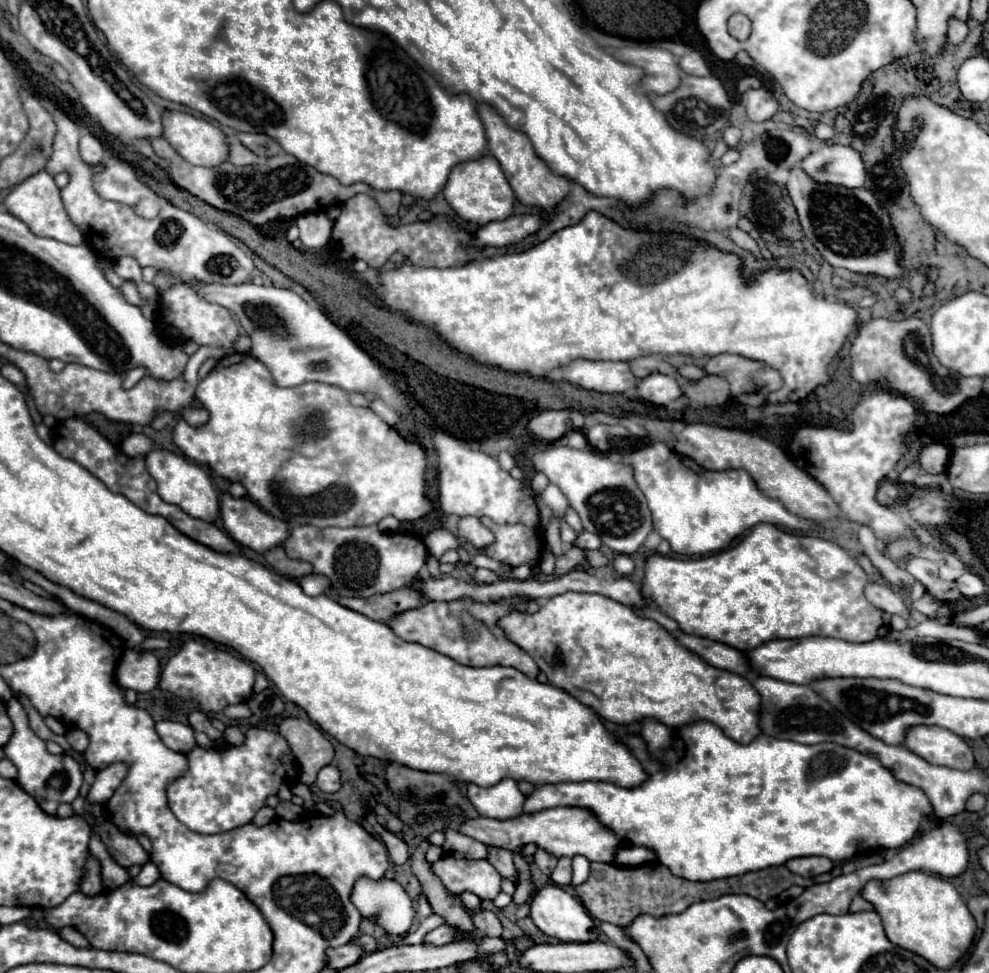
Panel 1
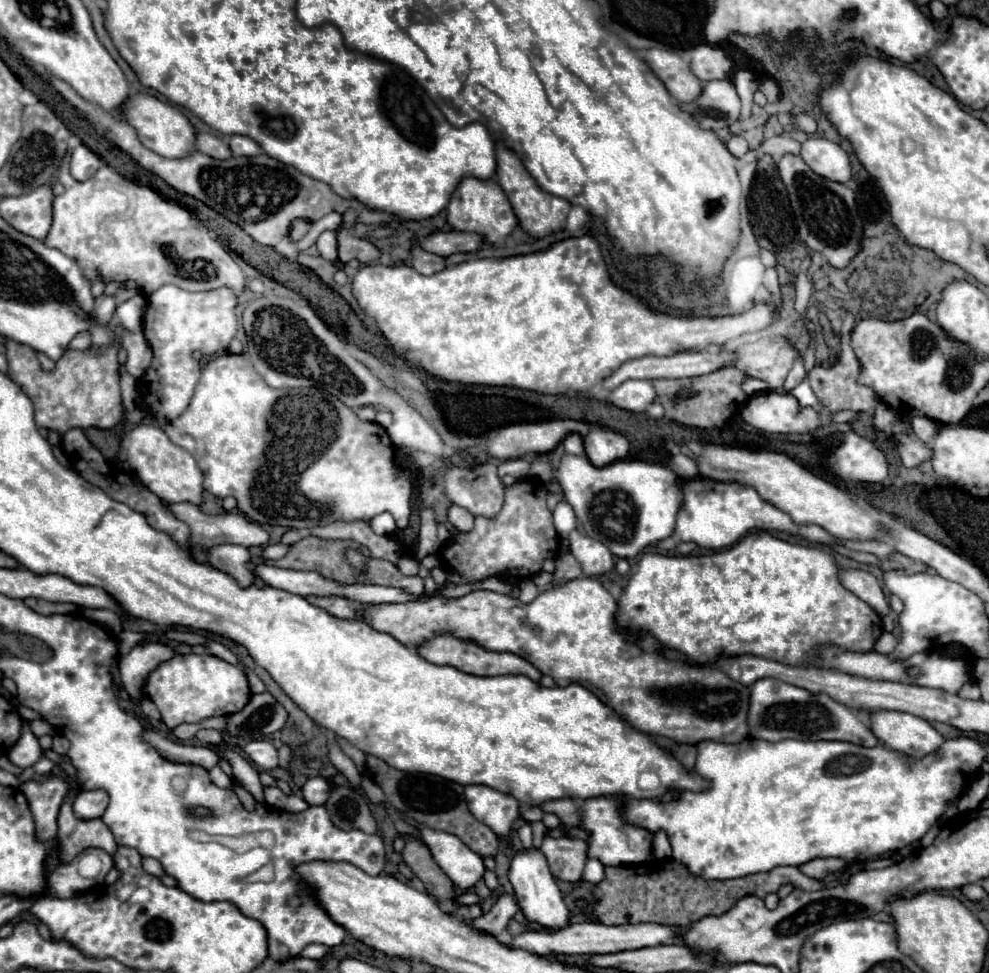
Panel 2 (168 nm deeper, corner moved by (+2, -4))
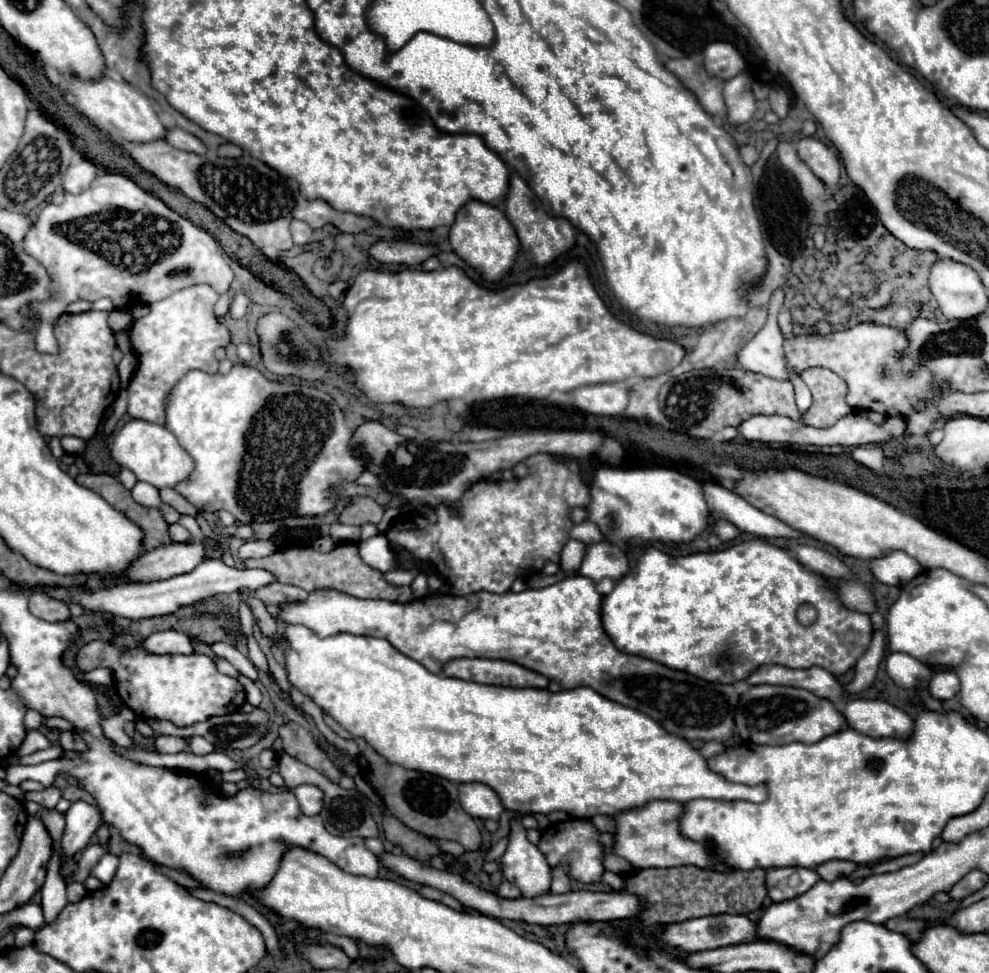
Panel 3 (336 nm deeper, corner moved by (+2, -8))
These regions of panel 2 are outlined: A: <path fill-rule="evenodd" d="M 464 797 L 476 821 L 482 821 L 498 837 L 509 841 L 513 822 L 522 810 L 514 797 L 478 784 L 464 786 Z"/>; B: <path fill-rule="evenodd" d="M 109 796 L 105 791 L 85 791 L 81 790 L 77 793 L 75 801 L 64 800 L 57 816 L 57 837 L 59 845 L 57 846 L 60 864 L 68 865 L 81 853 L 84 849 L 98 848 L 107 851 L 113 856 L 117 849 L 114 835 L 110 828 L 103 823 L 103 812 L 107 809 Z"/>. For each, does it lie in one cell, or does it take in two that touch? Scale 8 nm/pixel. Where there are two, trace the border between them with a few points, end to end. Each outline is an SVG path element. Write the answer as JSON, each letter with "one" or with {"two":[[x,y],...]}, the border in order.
{"A":"one","B":{"two":[[72,803],[72,812],[79,818],[99,818]]}}

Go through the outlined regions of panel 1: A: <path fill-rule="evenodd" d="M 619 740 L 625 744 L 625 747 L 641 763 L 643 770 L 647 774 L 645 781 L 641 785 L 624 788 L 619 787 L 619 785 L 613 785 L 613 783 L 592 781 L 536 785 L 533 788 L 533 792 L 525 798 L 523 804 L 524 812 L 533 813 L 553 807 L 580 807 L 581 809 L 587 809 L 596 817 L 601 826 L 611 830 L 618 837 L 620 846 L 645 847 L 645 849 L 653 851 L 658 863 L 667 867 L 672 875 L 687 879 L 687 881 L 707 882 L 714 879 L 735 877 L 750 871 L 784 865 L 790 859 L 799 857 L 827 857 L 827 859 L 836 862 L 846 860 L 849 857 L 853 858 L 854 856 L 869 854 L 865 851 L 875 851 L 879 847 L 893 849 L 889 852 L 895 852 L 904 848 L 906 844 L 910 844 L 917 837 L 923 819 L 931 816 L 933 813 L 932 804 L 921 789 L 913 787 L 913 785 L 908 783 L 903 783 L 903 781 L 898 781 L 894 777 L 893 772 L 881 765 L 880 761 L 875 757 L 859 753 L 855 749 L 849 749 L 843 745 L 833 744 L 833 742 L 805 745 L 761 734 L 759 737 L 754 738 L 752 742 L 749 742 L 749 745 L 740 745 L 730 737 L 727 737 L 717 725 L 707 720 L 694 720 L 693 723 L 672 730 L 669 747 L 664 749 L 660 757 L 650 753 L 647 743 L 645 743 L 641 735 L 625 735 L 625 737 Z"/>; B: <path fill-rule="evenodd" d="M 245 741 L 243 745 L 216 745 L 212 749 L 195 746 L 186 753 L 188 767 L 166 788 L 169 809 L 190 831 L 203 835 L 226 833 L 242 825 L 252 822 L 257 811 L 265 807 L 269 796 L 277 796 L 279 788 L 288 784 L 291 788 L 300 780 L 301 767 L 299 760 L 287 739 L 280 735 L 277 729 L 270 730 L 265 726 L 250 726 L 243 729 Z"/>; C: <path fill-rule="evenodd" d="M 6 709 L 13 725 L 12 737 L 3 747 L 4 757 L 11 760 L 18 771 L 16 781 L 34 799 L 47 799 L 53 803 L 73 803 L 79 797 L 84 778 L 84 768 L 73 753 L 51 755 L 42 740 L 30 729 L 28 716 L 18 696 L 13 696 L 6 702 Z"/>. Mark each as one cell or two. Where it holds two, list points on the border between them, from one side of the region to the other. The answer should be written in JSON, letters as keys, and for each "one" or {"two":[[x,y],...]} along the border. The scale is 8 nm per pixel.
{"A":"one","B":"one","C":"one"}

